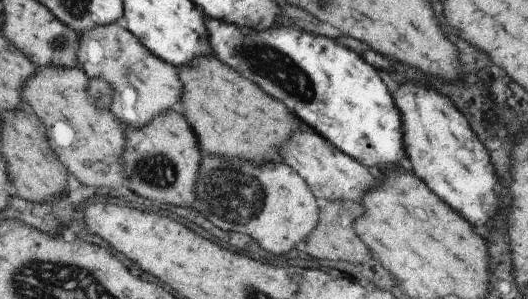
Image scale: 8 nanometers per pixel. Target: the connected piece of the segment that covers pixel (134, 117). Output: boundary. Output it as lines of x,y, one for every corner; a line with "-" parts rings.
116,22
108,25
96,25
96,27
80,32
76,59
79,67
89,79
104,79
112,87
114,95
110,99
110,112
124,127
138,129
138,127
144,127
146,123
150,123
154,117
162,115
168,109
178,110
182,85
178,81
175,66
158,59
143,47
133,33
122,28

